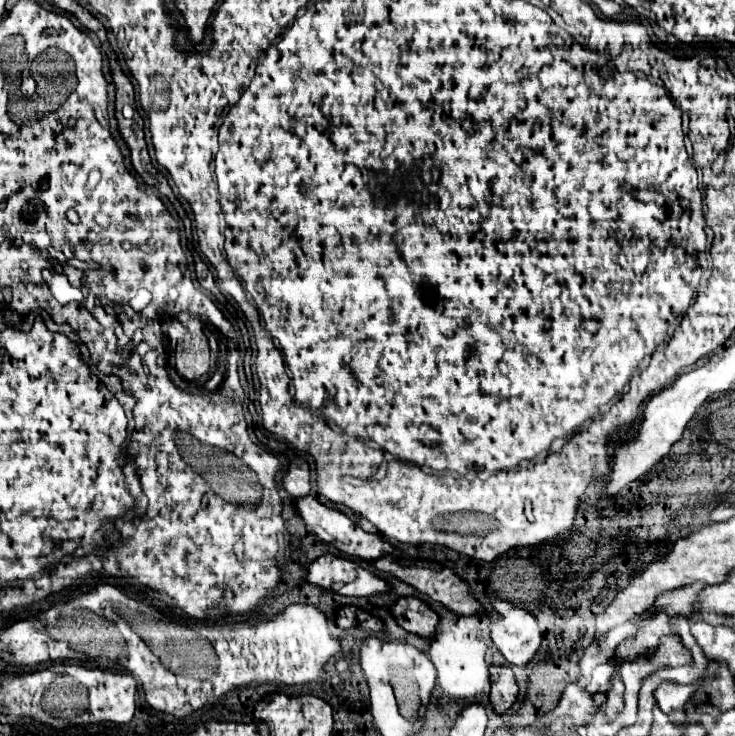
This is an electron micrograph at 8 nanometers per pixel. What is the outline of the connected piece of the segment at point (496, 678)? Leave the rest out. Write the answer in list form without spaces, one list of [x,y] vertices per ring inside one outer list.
[[[493,666],[491,668],[491,694],[489,694],[493,712],[505,714],[507,710],[511,710],[511,706],[517,700],[517,694],[519,694],[519,686],[511,668]]]

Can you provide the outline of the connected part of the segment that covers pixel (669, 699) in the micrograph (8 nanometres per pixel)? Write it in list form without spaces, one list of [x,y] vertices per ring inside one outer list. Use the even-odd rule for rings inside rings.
[[[665,680],[655,690],[655,696],[657,696],[657,702],[661,704],[661,710],[665,714],[671,714],[675,710],[683,710],[697,688],[699,684],[677,684],[677,682]]]

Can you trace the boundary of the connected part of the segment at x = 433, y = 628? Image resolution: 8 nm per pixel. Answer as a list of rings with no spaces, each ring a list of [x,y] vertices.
[[[399,598],[393,604],[391,614],[407,632],[419,634],[423,638],[433,638],[437,632],[439,624],[437,612],[431,610],[429,604],[419,598]]]

